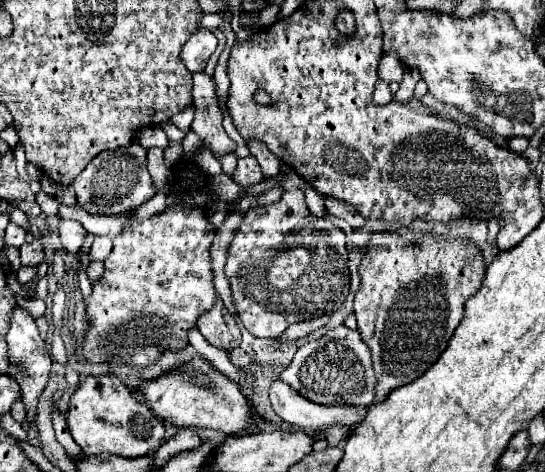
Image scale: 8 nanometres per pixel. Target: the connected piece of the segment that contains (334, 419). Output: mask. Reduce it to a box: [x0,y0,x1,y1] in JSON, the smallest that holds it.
[270,380,364,432]

